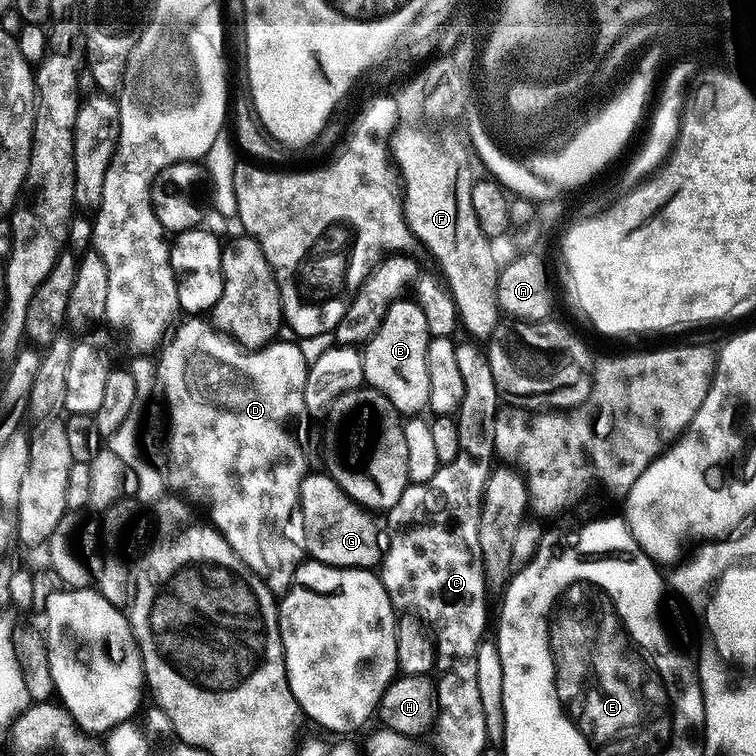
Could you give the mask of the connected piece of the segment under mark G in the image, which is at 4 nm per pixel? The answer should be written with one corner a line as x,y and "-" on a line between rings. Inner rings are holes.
323,471
305,475
300,487
298,520
304,523
303,547
307,555
319,564
335,568
375,569
382,560
382,536
376,533
373,513
352,500
-
313,475
313,476
312,476

